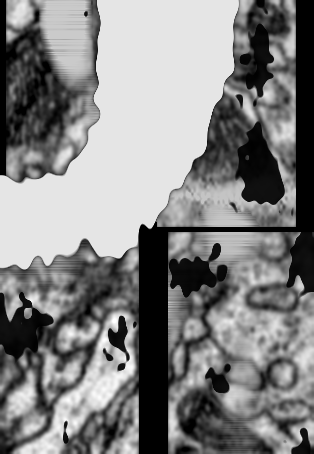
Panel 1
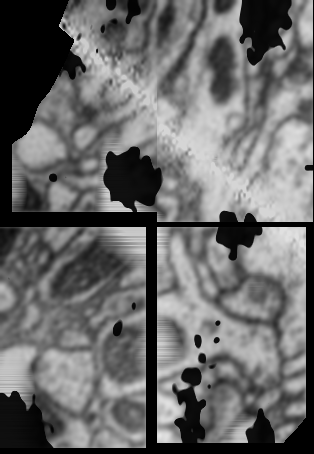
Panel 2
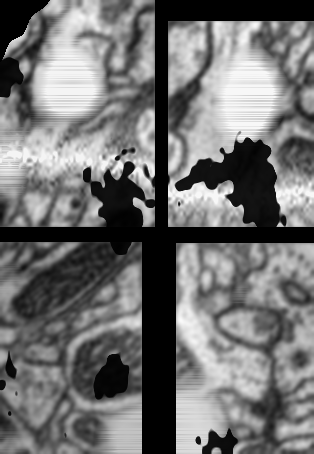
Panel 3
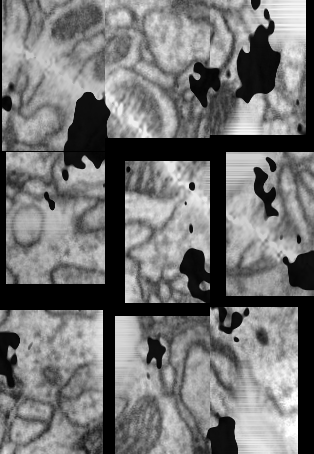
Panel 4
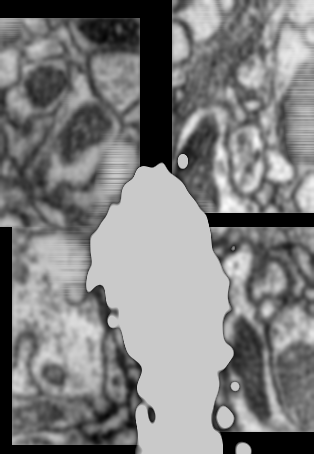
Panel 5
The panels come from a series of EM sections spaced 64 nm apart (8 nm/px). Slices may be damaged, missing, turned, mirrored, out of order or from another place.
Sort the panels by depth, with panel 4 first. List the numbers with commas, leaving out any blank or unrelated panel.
4, 1, 3, 2, 5

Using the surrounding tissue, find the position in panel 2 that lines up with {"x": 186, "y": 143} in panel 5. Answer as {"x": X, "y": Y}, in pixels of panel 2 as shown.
{"x": 102, "y": 280}

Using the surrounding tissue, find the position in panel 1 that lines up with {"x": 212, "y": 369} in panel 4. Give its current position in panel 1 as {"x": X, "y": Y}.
{"x": 77, "y": 348}

